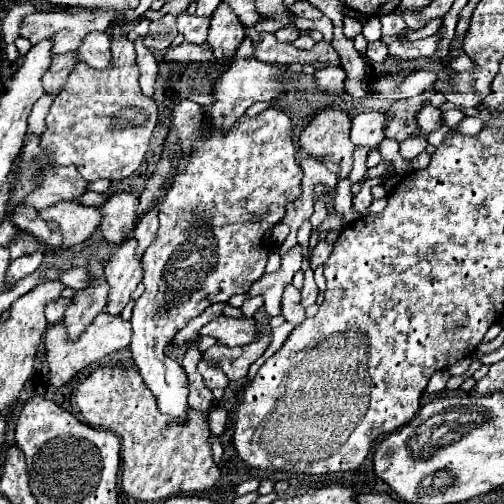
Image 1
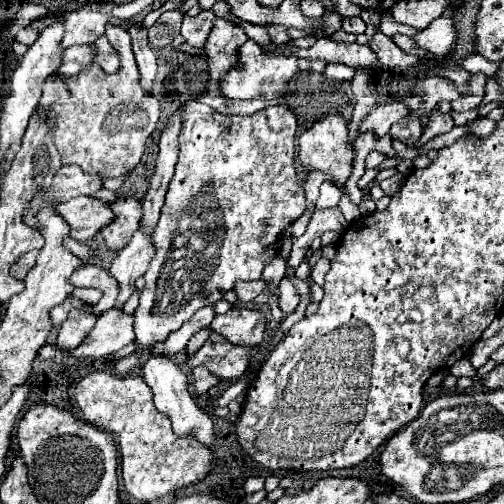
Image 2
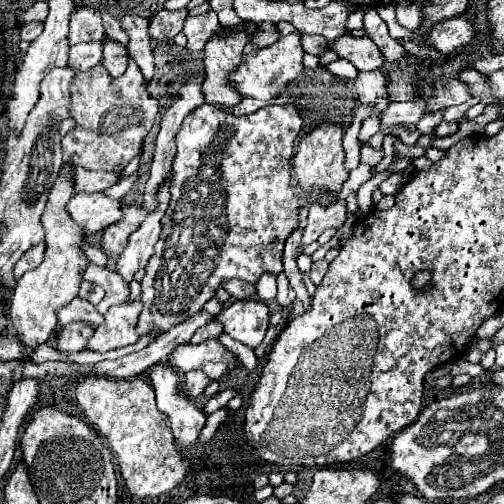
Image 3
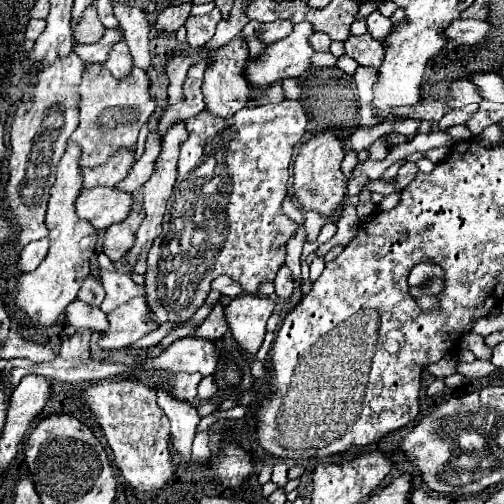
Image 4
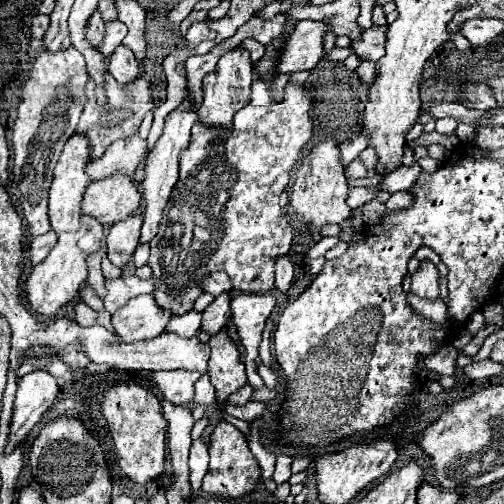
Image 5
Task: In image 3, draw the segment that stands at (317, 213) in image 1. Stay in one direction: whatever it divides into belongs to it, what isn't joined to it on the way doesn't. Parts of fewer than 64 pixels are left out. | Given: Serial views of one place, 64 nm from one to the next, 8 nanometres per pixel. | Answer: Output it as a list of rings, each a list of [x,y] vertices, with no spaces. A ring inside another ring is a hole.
[[[360,164],[358,168],[354,168],[354,170],[350,172],[350,178],[344,182],[344,186],[340,188],[340,192],[336,192],[336,200],[344,200],[350,192],[358,192],[358,188],[360,188],[364,182],[368,182],[372,176],[374,176],[374,174],[372,174],[372,168],[366,166],[366,164]]]

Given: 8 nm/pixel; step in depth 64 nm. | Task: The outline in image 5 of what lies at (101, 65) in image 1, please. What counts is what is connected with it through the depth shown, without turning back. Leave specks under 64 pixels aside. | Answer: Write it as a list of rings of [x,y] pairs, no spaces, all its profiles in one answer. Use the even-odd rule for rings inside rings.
[[[120,44],[114,54],[112,54],[112,64],[108,60],[108,72],[112,70],[112,76],[116,78],[116,82],[120,84],[128,84],[132,80],[136,80],[140,74],[144,74],[144,68],[136,62],[134,54],[130,48],[126,48],[124,44]]]

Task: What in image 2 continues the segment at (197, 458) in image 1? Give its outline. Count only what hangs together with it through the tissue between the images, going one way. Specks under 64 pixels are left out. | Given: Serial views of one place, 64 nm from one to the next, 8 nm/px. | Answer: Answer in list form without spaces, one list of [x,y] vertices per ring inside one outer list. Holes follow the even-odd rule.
[[[110,370],[90,372],[76,386],[76,400],[84,420],[110,432],[120,450],[124,488],[136,500],[156,500],[204,480],[212,472],[212,452],[192,436],[176,436],[168,416],[156,412],[152,392],[142,376],[116,376]]]

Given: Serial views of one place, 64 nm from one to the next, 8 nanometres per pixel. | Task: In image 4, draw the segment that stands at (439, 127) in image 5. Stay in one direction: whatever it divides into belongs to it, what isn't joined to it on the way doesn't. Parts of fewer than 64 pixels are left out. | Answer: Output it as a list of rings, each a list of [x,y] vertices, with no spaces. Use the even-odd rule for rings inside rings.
[[[468,104],[468,106],[464,106],[464,108],[454,108],[454,110],[450,110],[450,112],[440,120],[440,130],[446,130],[446,128],[456,126],[456,124],[464,124],[476,110],[478,110],[478,104]]]

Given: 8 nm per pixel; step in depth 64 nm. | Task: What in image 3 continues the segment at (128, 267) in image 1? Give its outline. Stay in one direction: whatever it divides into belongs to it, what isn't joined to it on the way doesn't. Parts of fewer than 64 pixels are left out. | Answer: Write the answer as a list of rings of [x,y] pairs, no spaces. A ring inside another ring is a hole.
[[[170,178],[158,190],[158,202],[160,202],[158,210],[146,216],[146,220],[140,224],[140,228],[130,236],[128,246],[124,248],[124,252],[120,254],[120,258],[116,262],[116,272],[124,278],[126,284],[130,284],[134,274],[140,268],[146,268],[148,260],[152,258],[154,244],[158,242],[158,236],[160,236],[160,218],[164,216],[164,212],[168,208],[168,200],[170,200],[168,186],[170,186]]]

